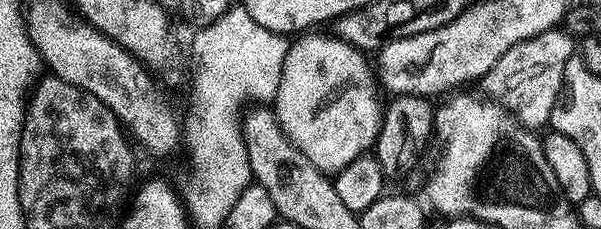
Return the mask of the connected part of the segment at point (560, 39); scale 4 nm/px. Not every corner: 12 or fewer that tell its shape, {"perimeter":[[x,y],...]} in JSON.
{"perimeter":[[574,39],[514,44],[482,87],[525,128],[549,125]]}

